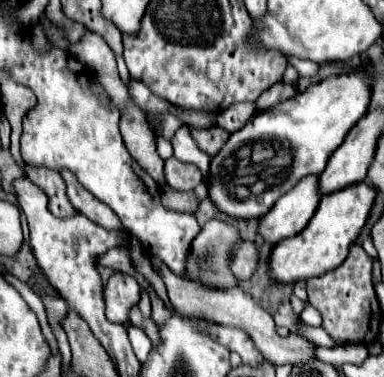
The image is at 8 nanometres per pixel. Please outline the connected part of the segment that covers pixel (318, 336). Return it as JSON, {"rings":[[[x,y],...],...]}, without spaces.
{"rings":[[[300,323],[298,333],[302,333],[308,341],[312,341],[312,343],[316,343],[320,347],[338,347],[338,345],[342,345],[338,341],[332,341],[332,337],[328,337],[328,333],[322,327],[308,327],[308,325]]]}

